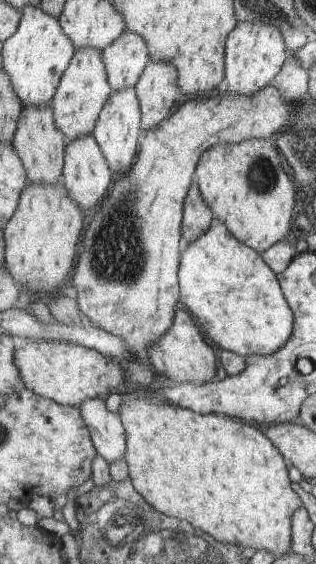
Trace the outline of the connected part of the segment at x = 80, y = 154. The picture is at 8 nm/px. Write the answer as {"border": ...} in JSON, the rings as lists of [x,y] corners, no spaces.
{"border":[[[95,133],[79,136],[77,139],[67,143],[65,154],[65,165],[63,168],[62,182],[67,186],[69,195],[81,206],[83,210],[92,210],[106,198],[112,188],[113,170],[108,159],[103,153],[103,148],[95,137]]]}

